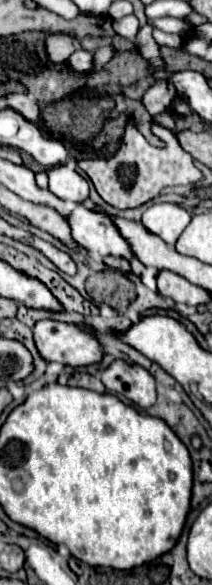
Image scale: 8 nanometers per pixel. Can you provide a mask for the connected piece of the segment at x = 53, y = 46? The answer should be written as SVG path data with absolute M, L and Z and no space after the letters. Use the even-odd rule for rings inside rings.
M52 34L46 40L46 52L52 62L62 62L62 64L68 62L70 48L72 48L72 52L78 50L78 40L70 38L66 34ZM70 40L72 40L72 46L70 46Z

